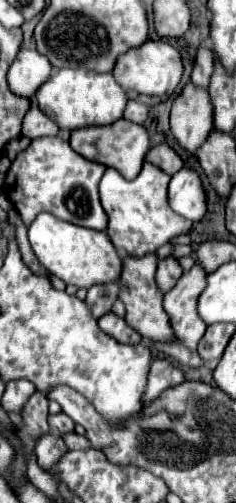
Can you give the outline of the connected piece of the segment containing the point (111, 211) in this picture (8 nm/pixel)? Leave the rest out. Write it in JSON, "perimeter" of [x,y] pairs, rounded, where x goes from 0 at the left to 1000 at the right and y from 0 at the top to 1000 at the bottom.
{"perimeter":[[[631,322],[606,326],[606,338],[572,358],[530,358],[479,334],[445,338],[419,366],[419,390],[428,390],[428,410],[462,429],[453,465],[504,505],[614,509],[631,501],[657,501],[674,489],[708,485],[733,469],[801,461],[809,441],[750,429],[708,406],[716,358],[725,350],[665,338],[665,330]]]}

